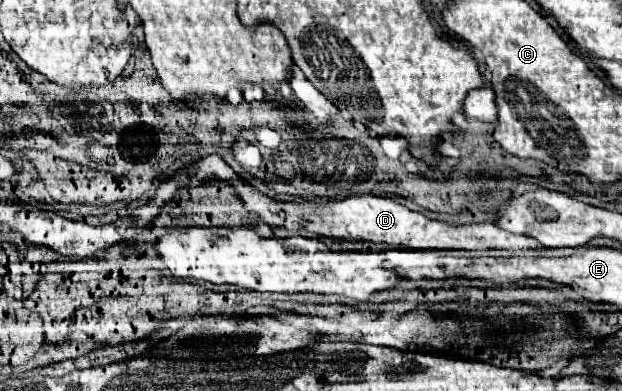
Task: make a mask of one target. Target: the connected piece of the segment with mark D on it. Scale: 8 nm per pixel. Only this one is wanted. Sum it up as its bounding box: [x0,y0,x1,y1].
[224,163,546,257]

